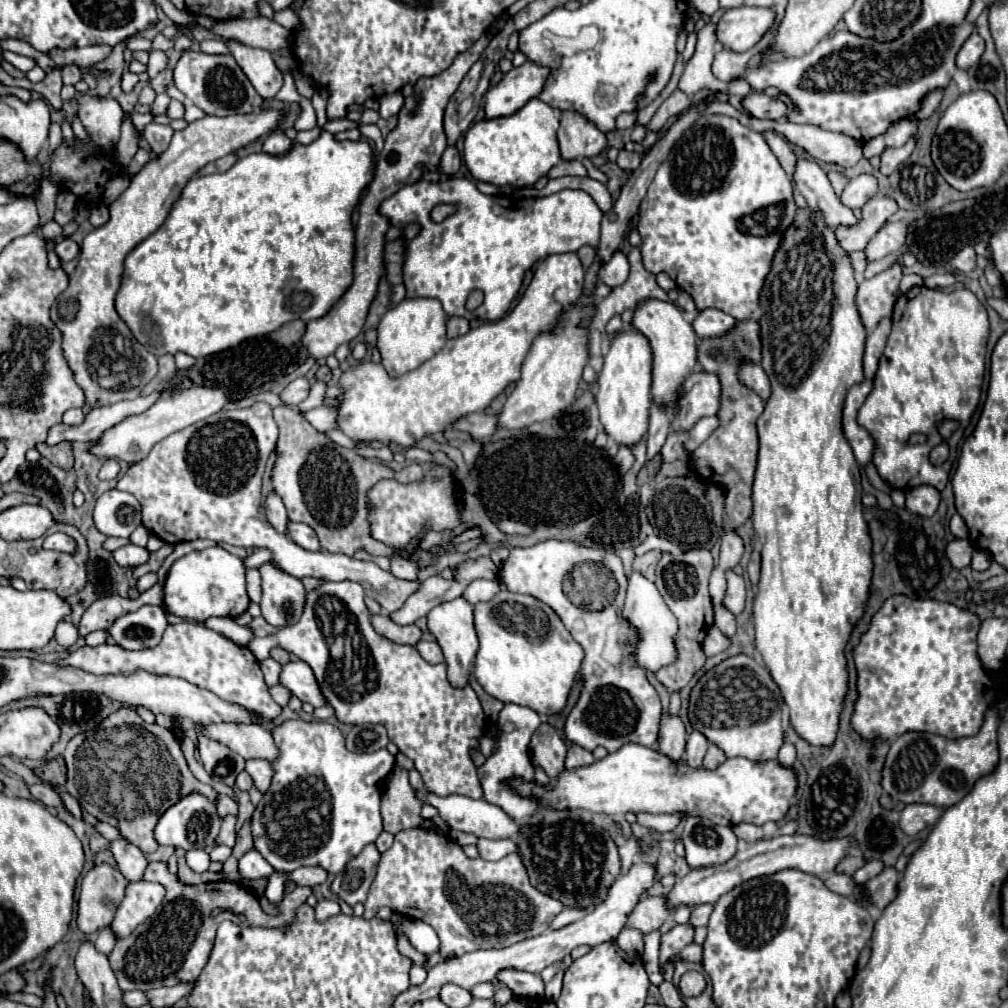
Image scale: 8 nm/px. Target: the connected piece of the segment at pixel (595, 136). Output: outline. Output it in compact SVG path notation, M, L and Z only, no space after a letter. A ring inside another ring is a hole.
M568 110L560 116L558 142L562 158L566 160L574 160L578 156L592 158L606 148L606 136L596 128L596 124L586 116Z

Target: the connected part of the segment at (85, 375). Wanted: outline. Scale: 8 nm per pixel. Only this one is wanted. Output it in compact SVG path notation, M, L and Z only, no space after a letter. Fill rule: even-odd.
M262 108L262 112L252 112L248 116L204 116L202 120L188 124L186 130L174 132L168 150L160 154L160 158L150 160L132 180L130 188L112 202L110 220L84 238L80 262L76 272L70 276L70 286L52 306L52 322L62 330L64 356L76 376L76 382L84 388L90 408L136 398L140 394L140 386L146 386L158 372L156 356L132 336L130 328L114 310L114 298L120 290L126 254L162 226L174 202L182 196L184 186L198 174L200 168L240 150L270 130L276 130L280 120L282 112Z

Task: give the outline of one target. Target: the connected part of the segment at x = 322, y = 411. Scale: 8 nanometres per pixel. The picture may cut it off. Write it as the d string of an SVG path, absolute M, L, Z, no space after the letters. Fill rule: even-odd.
M320 406L320 408L308 410L306 418L320 432L336 428L336 408L332 408L332 406Z

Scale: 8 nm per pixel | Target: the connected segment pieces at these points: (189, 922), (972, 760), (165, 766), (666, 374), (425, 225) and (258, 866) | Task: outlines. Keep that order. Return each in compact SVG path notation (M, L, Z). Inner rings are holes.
M150 862L144 878L158 882L166 888L166 896L162 902L162 914L150 916L144 924L140 924L130 936L116 940L116 946L112 954L108 956L110 966L116 974L118 986L122 990L150 990L160 986L176 986L194 982L204 964L208 962L216 926L224 920L222 914L210 916L212 910L222 908L226 912L236 912L240 916L244 926L264 926L264 928L280 928L284 924L292 922L292 916L296 914L296 908L306 902L306 898L312 894L312 888L308 886L296 886L292 892L286 892L284 898L278 904L278 916L270 916L262 912L258 898L248 892L244 886L236 882L208 882L208 884L196 884L186 886L178 880L176 874L168 872L166 862Z
M1006 702L998 704L996 708L988 710L982 730L970 738L958 740L944 740L942 736L928 734L928 732L906 732L902 734L888 750L884 768L882 768L882 788L892 796L896 802L914 804L924 802L940 808L954 806L960 802L980 780L988 776L998 766L998 742L996 732L1002 718L1002 710ZM944 754L944 760L942 760Z
M120 708L118 712L112 712L90 736L86 732L74 736L64 750L64 760L68 766L66 790L80 802L86 812L90 812L96 820L108 822L118 828L128 842L136 844L146 854L158 848L158 842L154 840L156 822L180 798L198 792L214 804L218 800L218 792L210 784L196 780L196 776L190 772L176 736L170 730L160 728L158 724L146 724L134 708Z
M644 300L644 304L638 304L636 308L632 326L650 340L654 352L652 402L676 410L676 402L680 398L680 386L696 366L696 334L692 330L692 324L684 320L682 312L672 302Z
M450 178L446 182L438 182L438 184L432 184L432 182L416 182L416 184L410 184L410 186L404 186L400 188L400 192L392 194L388 200L382 202L380 206L380 212L384 216L388 216L392 220L392 224L396 226L402 226L402 224L408 224L408 222L418 222L422 226L422 232L414 238L414 240L404 240L404 244L408 244L408 252L406 252L406 260L404 260L404 284L408 288L408 296L426 296L426 298L438 298L444 306L444 312L448 316L464 316L467 320L471 321L476 318L482 318L482 320L498 320L500 316L504 316L510 306L512 306L512 300L516 298L520 286L522 286L522 280L524 280L524 274L542 258L550 256L550 254L560 254L560 252L578 252L582 246L594 246L598 244L600 240L600 220L602 220L602 210L596 206L596 202L592 200L590 194L586 194L584 190L560 190L556 194L550 194L550 196L544 196L544 198L516 198L516 196L486 196L482 194L474 182L470 182L468 178ZM438 204L454 204L456 206L456 212L450 214L444 222L432 222L430 218L430 212L434 206ZM478 288L484 292L484 304L478 306L474 311L469 311L466 308L466 298L468 294Z
M250 850L246 852L240 862L238 862L238 872L244 880L252 880L252 878L268 878L274 874L274 868L268 864L268 860L258 852L258 850Z

